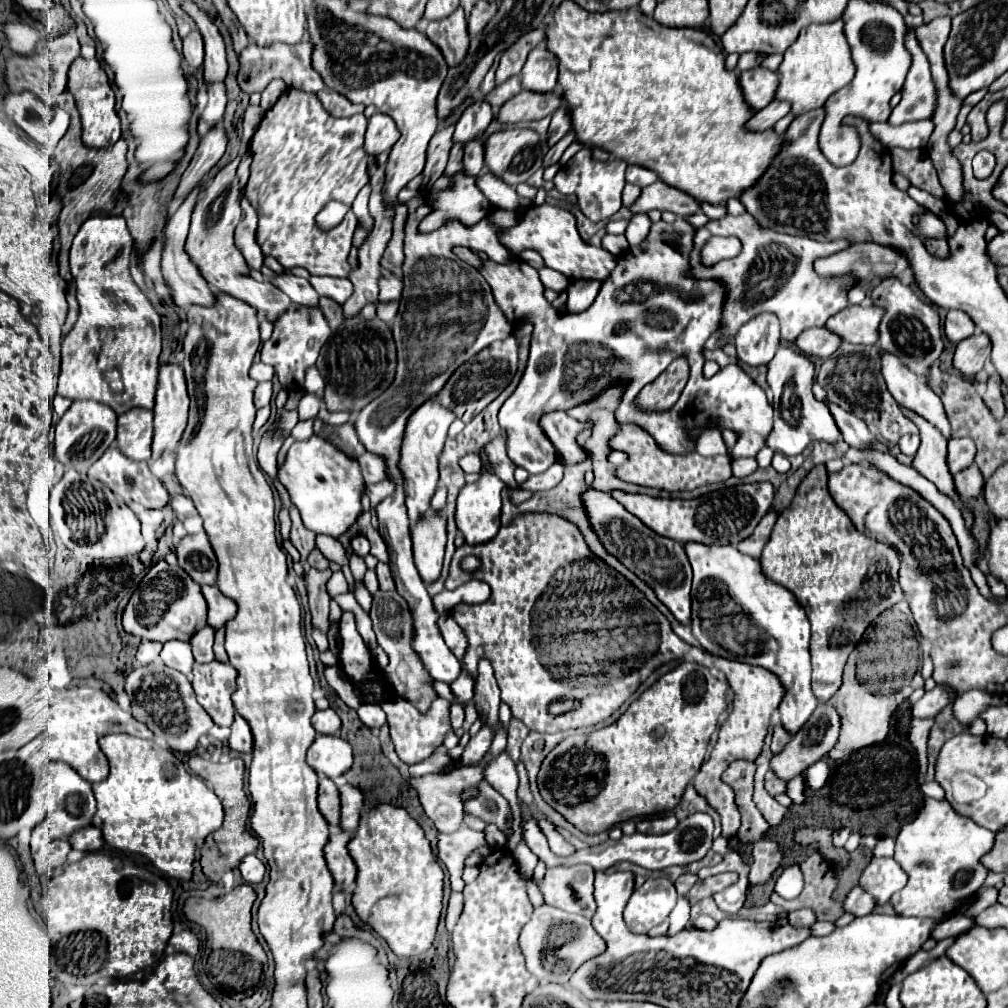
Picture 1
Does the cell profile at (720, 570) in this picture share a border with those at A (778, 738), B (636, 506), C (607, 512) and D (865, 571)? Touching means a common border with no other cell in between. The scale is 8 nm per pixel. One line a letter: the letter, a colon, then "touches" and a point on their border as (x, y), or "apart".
A: touches (785, 730)
B: touches (711, 544)
C: touches (691, 582)
D: touches (787, 589)

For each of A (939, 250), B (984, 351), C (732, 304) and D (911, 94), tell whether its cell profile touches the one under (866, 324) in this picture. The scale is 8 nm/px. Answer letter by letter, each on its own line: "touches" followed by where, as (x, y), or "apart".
A: apart
B: apart
C: touches (836, 313)
D: apart

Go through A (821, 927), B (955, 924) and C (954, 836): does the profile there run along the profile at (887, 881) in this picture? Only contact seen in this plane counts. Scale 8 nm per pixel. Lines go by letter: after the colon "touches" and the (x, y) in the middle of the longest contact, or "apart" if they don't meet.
A: apart
B: apart
C: touches (907, 878)

